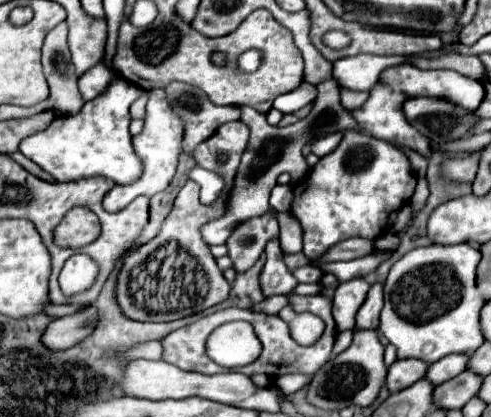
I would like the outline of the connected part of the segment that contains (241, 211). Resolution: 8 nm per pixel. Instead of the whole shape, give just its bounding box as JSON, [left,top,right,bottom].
[203,78,359,254]

